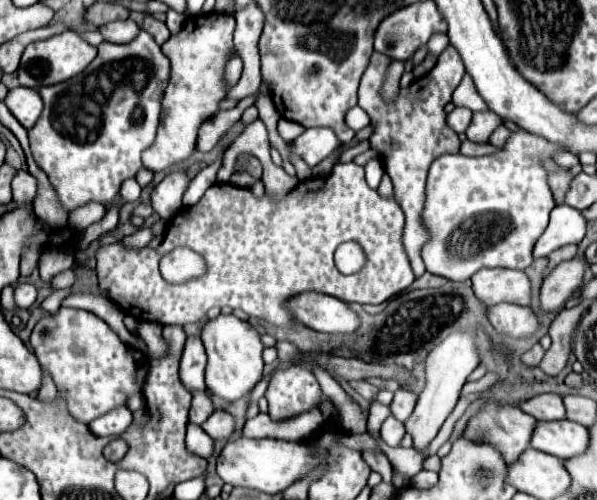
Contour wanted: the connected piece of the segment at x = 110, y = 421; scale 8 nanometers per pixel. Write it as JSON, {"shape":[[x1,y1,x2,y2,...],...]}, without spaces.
{"shape":[[116,406,114,410,102,414,90,422,90,430,98,436,120,436,132,422,132,412,126,406]]}

